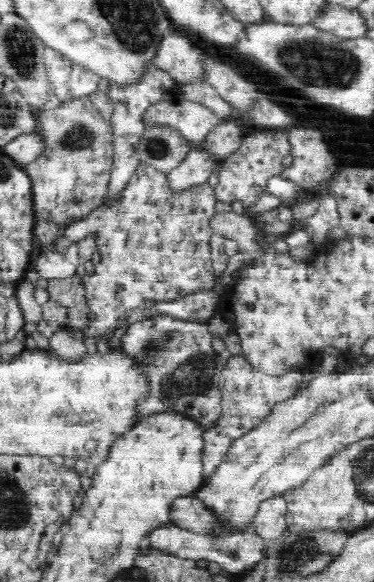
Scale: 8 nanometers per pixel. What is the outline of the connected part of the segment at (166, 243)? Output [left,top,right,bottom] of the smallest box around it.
[62,162,217,352]

